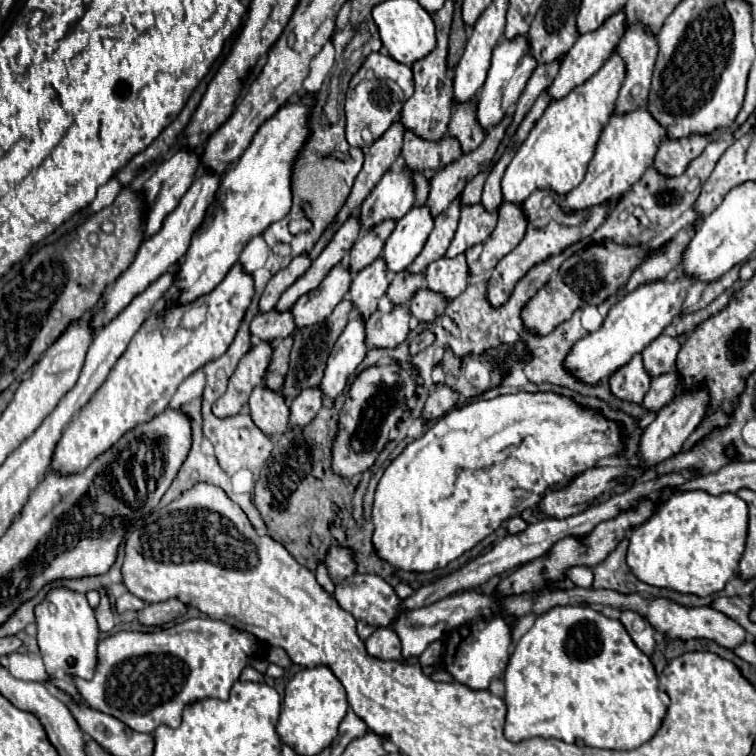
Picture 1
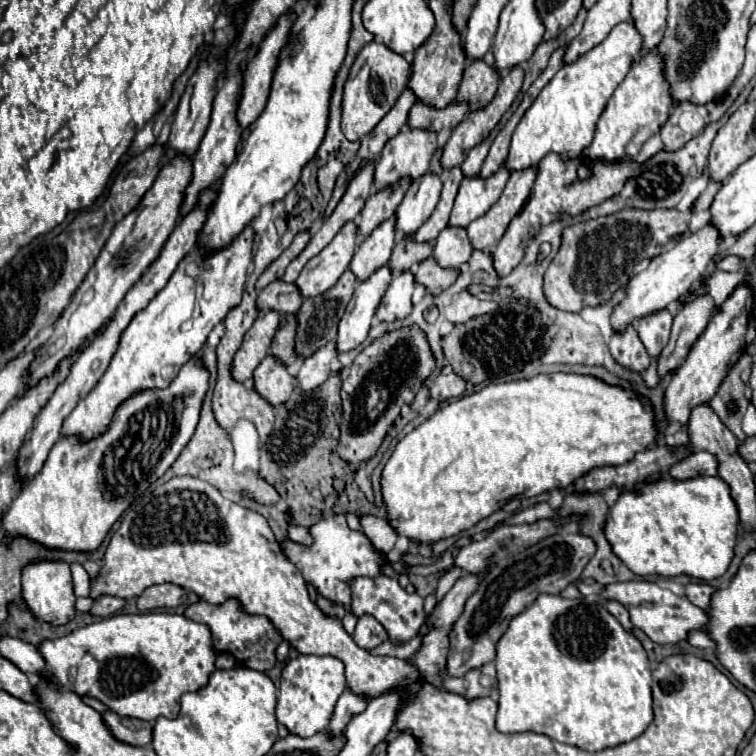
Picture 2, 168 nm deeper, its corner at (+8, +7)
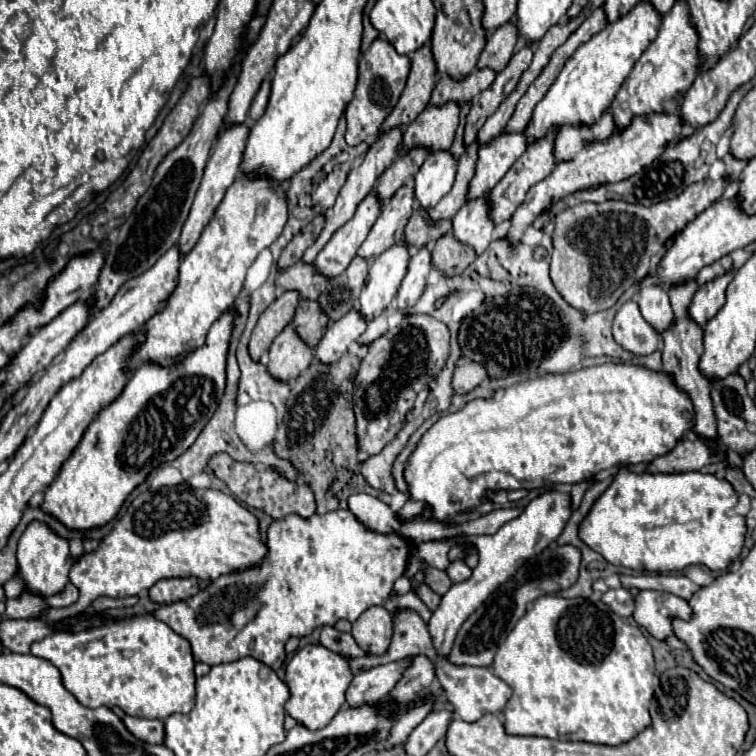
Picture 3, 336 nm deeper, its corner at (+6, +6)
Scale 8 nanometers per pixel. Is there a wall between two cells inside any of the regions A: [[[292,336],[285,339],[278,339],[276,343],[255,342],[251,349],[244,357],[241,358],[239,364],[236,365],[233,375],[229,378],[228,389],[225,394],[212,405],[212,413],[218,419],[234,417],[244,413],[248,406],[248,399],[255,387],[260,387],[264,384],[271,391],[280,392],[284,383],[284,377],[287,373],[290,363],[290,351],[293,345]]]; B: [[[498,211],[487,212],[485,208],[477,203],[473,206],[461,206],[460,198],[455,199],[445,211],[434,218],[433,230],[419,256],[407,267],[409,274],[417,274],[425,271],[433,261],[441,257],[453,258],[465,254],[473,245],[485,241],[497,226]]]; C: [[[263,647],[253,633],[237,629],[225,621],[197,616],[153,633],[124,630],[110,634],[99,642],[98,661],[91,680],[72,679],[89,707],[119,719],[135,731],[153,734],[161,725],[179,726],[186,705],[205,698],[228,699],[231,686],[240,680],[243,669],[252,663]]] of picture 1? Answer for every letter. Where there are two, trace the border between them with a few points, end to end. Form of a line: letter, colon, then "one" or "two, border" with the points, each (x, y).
A: two, border (272, 344), (271, 357), (263, 378), (264, 383)
B: two, border (462, 206), (456, 229), (444, 256)
C: one

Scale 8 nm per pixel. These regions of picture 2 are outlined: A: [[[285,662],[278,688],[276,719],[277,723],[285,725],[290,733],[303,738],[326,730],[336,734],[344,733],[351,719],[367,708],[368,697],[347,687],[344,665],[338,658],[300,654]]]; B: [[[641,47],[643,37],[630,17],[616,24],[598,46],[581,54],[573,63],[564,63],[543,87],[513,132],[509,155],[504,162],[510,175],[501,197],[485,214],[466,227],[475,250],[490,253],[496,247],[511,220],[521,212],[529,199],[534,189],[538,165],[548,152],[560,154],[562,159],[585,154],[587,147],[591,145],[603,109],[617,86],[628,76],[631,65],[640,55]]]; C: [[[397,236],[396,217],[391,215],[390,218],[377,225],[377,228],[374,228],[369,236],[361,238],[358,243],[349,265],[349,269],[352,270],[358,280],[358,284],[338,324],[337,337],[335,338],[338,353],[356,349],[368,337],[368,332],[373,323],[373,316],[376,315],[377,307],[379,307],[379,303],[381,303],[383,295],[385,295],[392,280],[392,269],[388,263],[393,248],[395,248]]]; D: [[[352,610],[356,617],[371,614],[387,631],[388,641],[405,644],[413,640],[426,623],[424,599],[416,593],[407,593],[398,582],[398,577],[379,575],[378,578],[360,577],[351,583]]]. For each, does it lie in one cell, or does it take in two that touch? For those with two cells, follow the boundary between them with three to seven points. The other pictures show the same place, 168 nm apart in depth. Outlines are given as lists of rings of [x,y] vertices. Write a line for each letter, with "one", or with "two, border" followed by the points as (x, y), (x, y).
A: two, border (347, 687), (336, 699), (327, 729)
B: two, border (537, 167), (529, 166), (520, 170), (510, 171)
C: two, border (387, 264), (382, 264), (364, 279), (358, 281)
D: one

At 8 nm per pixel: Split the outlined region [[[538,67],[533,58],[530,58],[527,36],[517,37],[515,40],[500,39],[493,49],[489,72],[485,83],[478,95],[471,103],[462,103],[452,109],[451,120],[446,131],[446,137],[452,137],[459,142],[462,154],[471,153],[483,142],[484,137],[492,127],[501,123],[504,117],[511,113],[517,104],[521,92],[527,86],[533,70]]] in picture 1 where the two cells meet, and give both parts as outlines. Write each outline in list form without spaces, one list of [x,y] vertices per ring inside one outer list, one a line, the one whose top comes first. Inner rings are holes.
[[[520,36],[515,40],[502,38],[498,41],[493,49],[485,83],[473,101],[474,116],[477,118],[478,126],[485,134],[488,134],[492,127],[501,123],[501,120],[511,113],[511,109],[517,104],[521,92],[527,86],[527,81],[529,81],[533,70],[537,67],[538,64],[534,62],[533,58],[530,58],[527,36]]]
[[[473,101],[454,106],[447,127],[446,137],[452,137],[459,142],[462,154],[475,151],[486,137],[484,131],[478,126],[474,110]]]

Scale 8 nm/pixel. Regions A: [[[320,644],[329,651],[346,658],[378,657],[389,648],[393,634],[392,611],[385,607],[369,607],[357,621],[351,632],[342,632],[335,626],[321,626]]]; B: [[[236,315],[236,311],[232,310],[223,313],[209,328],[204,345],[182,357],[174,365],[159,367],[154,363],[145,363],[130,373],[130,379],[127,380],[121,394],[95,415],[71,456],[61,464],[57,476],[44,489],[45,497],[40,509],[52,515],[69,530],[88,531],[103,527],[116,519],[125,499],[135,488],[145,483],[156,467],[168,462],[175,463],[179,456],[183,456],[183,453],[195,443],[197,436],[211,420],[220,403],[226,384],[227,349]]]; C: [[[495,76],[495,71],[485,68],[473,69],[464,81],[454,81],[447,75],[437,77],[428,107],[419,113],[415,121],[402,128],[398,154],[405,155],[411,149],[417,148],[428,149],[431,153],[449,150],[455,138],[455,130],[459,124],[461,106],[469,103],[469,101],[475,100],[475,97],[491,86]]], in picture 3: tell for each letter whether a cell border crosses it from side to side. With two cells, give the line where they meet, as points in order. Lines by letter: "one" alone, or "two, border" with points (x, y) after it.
A: two, border (351, 632), (355, 643), (368, 656)
B: one
C: two, border (428, 106), (438, 106), (452, 101), (460, 107)

